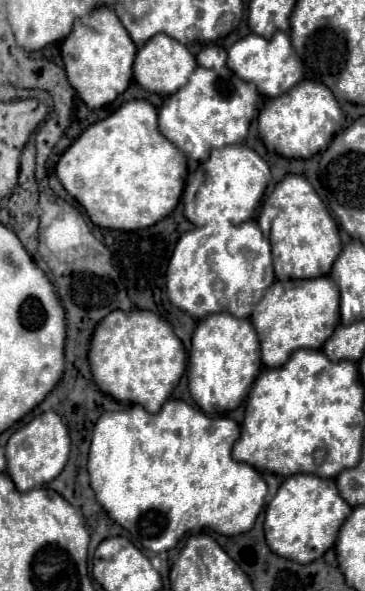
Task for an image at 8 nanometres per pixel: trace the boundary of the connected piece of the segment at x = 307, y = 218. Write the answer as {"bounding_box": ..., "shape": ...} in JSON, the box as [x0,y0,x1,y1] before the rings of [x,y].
{"bounding_box":[257,175,341,281],"shape":[[[285,175],[261,206],[257,222],[263,235],[270,239],[273,267],[280,281],[313,279],[329,275],[331,263],[341,251],[339,229],[313,185],[303,175]]]}

